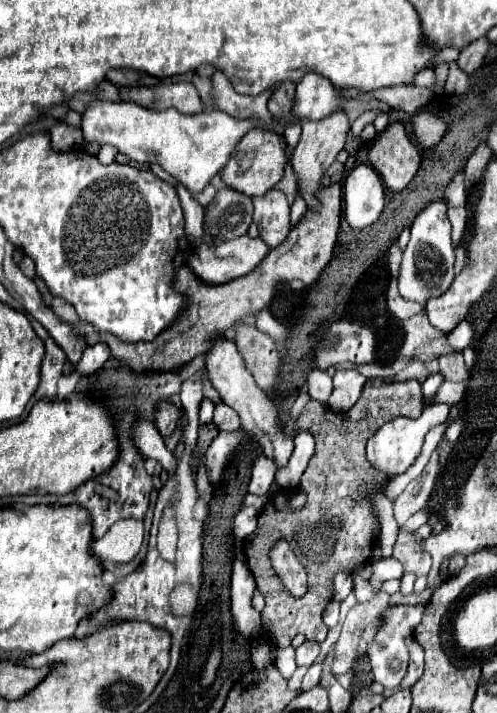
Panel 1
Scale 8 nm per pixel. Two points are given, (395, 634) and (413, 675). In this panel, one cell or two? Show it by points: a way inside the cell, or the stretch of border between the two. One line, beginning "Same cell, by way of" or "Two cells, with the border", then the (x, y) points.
Two cells, with the border (400, 687), (400, 683), (406, 676), (409, 665), (409, 651), (406, 641), (407, 638), (413, 636)

